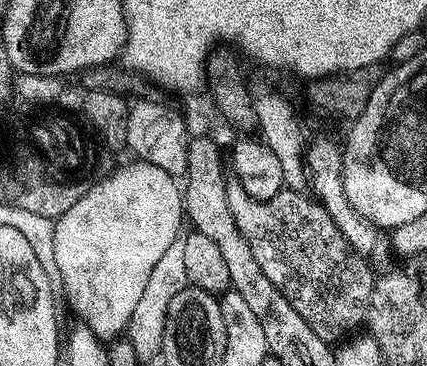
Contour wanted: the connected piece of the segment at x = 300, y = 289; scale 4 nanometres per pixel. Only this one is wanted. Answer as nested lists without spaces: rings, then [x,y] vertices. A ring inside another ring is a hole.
[[[237,180],[227,181],[226,187],[228,209],[232,212],[232,220],[236,220],[236,228],[240,228],[240,236],[248,240],[248,248],[252,248],[252,256],[256,256],[264,276],[276,284],[284,297],[298,300],[294,302],[296,312],[304,316],[312,332],[316,332],[320,340],[334,344],[357,331],[357,326],[361,327],[365,323],[376,274],[370,271],[369,264],[362,259],[365,257],[351,246],[340,228],[336,228],[332,216],[328,216],[328,212],[320,208],[313,197],[305,198],[307,195],[297,190],[283,188],[272,200],[255,202],[252,196],[248,196],[248,192],[244,192],[244,184]],[[298,298],[318,298],[318,302],[301,302]]]

